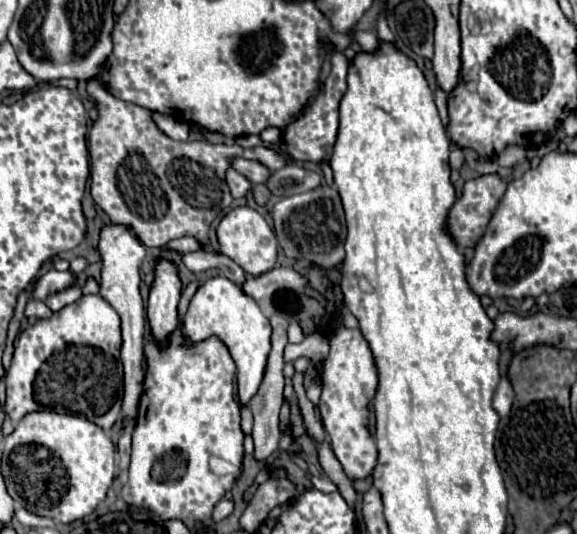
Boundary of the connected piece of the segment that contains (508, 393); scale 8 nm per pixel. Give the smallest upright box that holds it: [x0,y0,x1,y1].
[493,377,513,417]

